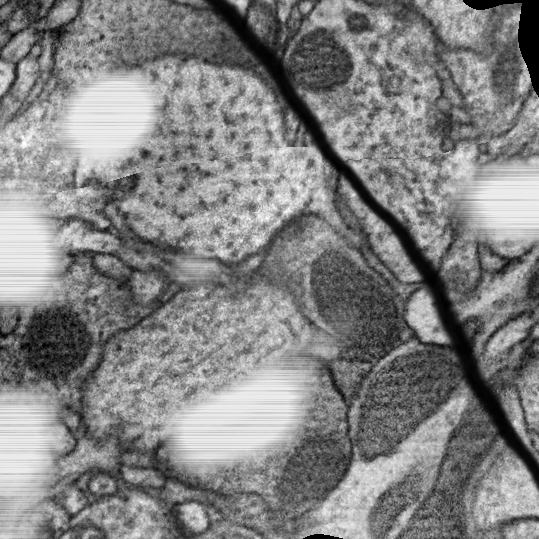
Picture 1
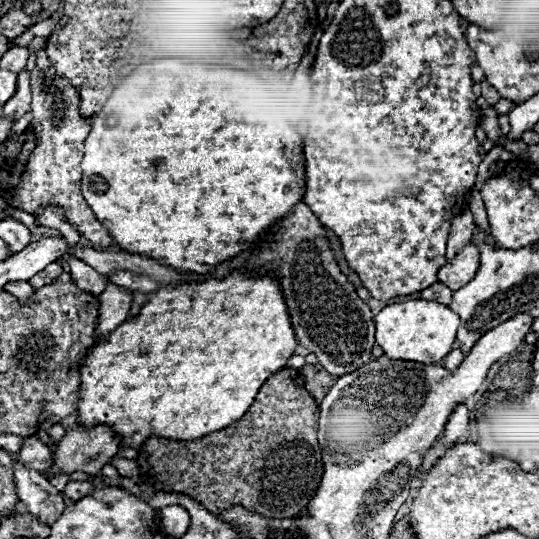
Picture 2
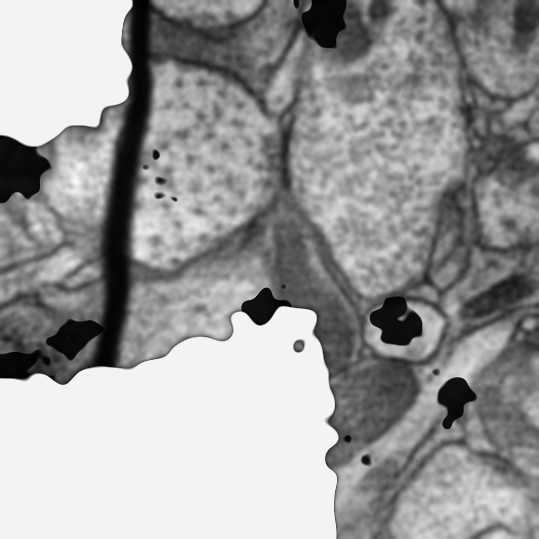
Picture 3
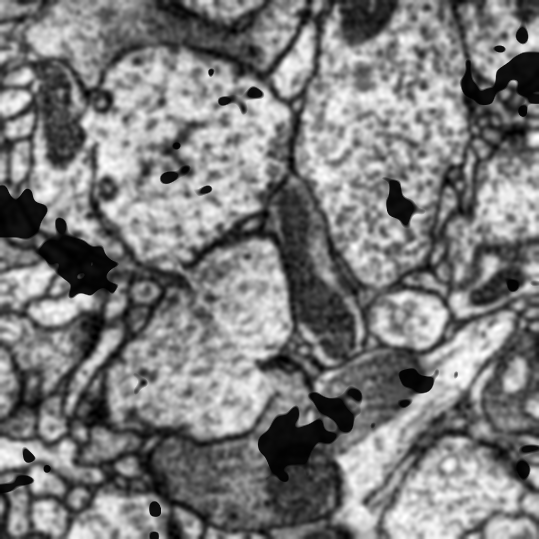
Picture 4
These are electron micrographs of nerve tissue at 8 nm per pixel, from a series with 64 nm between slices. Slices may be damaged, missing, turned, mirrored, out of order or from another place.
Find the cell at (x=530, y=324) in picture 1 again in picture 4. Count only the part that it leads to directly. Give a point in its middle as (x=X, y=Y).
(x=367, y=414)

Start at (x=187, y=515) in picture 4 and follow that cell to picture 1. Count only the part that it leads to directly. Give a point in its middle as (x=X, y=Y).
(x=191, y=517)

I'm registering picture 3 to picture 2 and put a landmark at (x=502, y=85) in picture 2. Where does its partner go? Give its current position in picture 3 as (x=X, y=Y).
(x=490, y=84)

